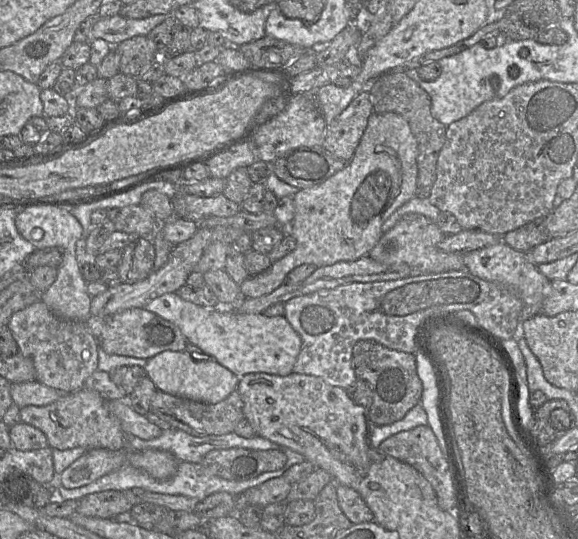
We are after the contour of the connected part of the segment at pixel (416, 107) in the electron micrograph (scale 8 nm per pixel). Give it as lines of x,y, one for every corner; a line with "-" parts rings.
403,68
381,74
369,84
368,91
374,112
394,112
401,115
408,122
418,144
416,196
428,198
436,179
437,160
445,142
447,126
432,116
429,94
416,81
411,79

